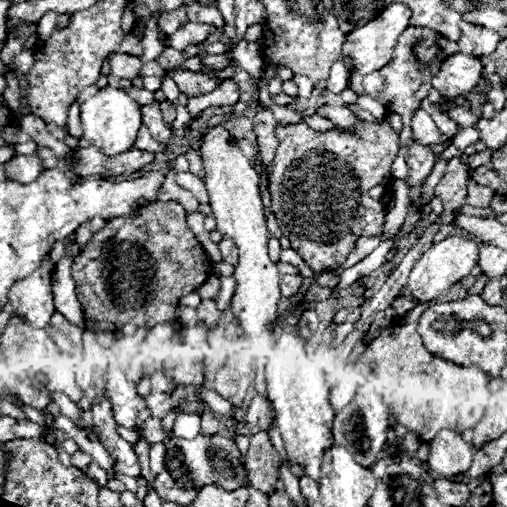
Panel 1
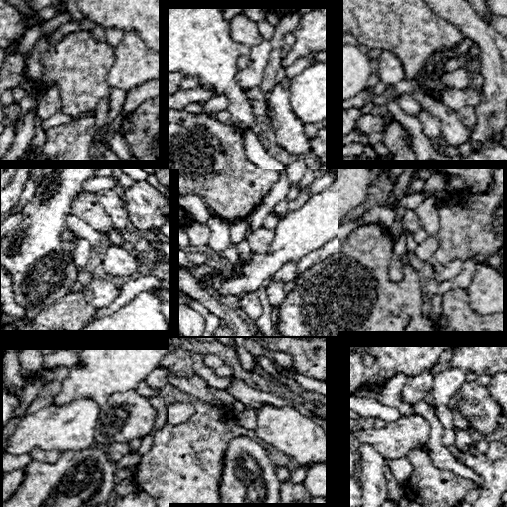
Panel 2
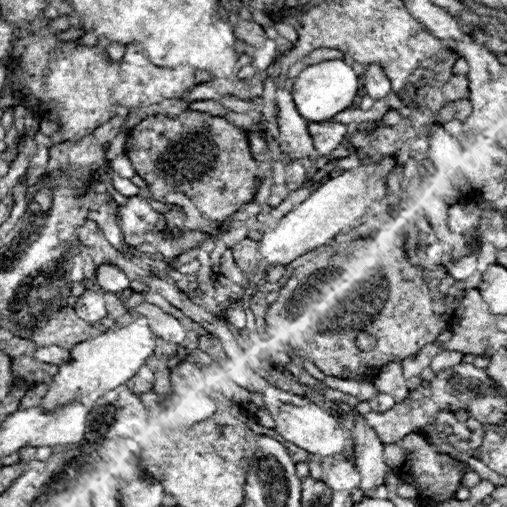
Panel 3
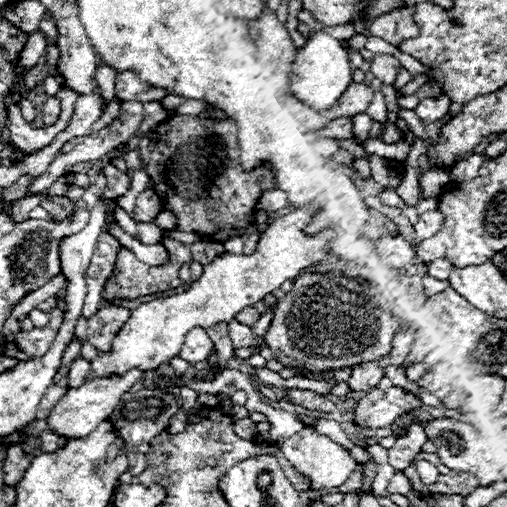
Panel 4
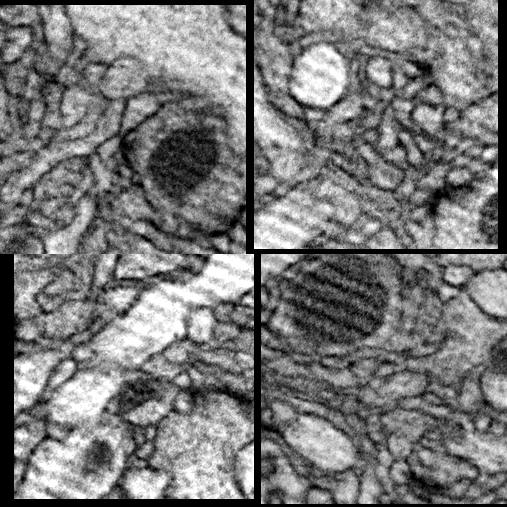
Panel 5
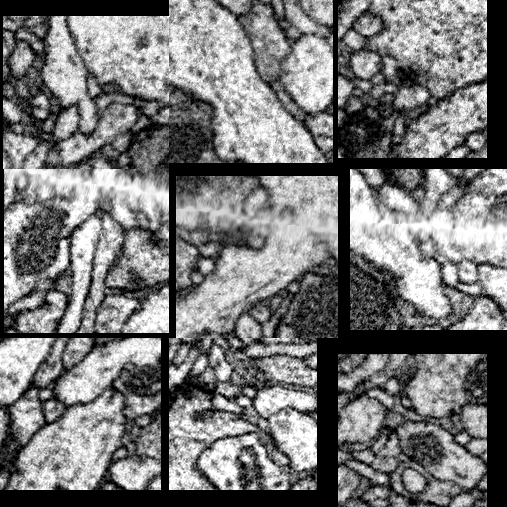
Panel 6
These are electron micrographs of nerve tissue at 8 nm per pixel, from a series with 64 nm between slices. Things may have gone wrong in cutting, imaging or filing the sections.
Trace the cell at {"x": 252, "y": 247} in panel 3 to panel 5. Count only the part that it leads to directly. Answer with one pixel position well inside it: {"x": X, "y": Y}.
{"x": 241, "y": 239}

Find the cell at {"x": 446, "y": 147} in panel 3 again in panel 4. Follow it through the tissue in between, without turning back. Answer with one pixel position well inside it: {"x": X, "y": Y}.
{"x": 431, "y": 109}

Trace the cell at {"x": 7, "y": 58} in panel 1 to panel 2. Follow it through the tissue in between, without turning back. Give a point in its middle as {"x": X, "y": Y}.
{"x": 504, "y": 68}

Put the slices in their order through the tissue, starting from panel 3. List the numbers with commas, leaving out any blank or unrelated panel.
3, 2, 1, 5, 4, 6

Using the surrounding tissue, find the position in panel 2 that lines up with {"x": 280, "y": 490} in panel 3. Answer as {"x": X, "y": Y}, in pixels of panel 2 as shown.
{"x": 259, "y": 491}

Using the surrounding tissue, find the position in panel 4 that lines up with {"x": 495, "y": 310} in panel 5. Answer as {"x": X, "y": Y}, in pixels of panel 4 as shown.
{"x": 482, "y": 305}

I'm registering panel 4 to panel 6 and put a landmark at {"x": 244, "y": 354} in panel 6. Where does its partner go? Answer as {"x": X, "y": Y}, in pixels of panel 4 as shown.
{"x": 261, "y": 379}

